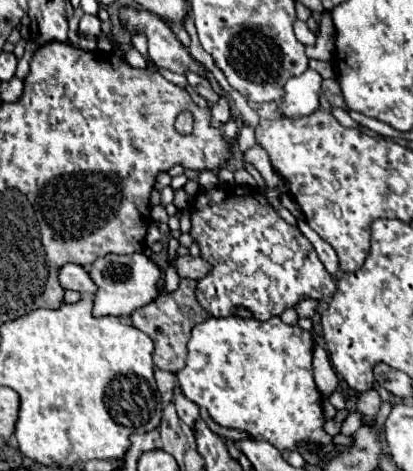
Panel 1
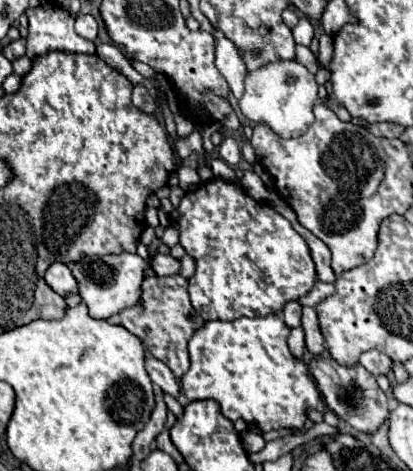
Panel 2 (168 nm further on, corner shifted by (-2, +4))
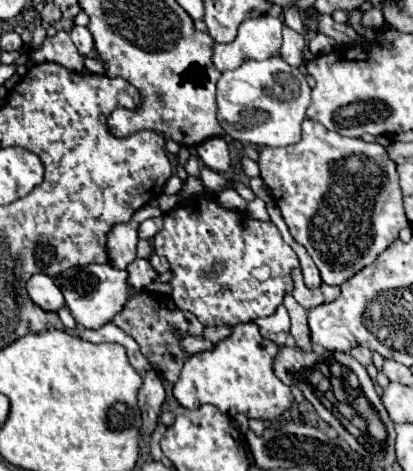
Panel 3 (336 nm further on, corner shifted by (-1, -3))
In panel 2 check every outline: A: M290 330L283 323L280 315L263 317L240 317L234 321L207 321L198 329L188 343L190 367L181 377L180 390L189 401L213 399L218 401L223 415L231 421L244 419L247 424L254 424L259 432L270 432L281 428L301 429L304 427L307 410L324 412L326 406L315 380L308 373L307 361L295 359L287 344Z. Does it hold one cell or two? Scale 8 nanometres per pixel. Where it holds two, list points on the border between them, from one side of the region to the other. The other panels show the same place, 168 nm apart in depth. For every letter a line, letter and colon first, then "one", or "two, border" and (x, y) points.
A: one

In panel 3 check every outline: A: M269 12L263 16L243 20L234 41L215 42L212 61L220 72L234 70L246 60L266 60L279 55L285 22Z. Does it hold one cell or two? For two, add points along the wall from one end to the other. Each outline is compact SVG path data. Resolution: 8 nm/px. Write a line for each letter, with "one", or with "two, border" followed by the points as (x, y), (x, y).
A: one

